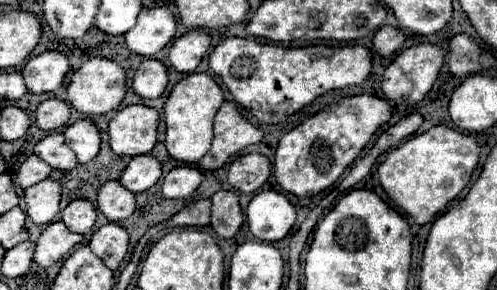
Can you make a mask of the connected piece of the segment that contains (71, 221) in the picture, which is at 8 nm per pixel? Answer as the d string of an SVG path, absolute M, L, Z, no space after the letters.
M73 200L63 210L63 224L77 234L89 234L95 224L97 212L89 200Z

